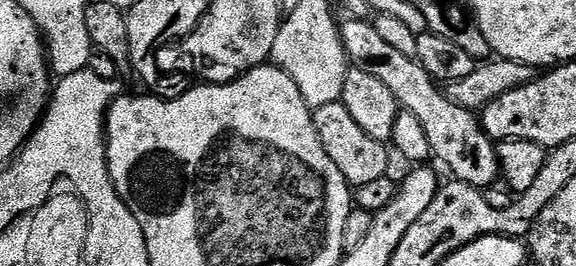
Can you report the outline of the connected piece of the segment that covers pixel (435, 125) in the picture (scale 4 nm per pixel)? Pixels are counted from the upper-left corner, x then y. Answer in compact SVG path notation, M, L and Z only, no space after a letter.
M348 17L348 20L340 23L340 36L349 64L362 69L362 73L371 73L373 77L378 77L378 81L383 81L386 89L394 93L401 108L418 117L426 137L430 140L433 156L437 160L440 158L452 170L453 180L468 183L471 187L491 188L495 184L492 182L495 179L497 182L502 172L496 143L484 132L483 122L473 112L454 105L454 101L448 99L447 94L413 56L398 53L398 49L386 45L386 41L382 41L378 34L378 29L371 22L363 23L364 21L360 17Z

